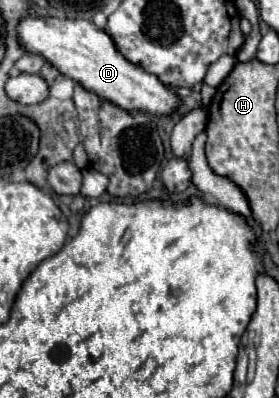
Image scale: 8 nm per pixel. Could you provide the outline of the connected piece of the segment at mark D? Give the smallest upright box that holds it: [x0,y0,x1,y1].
[17,17,181,115]

